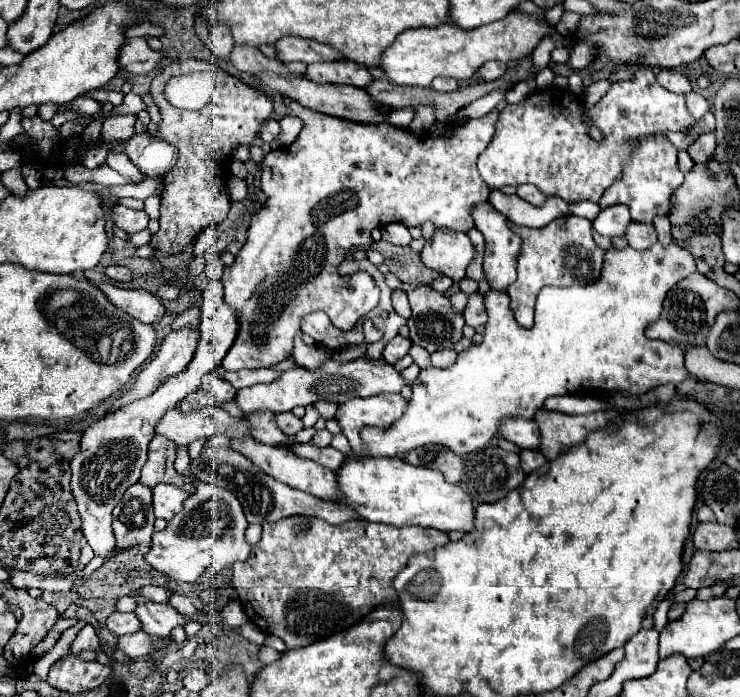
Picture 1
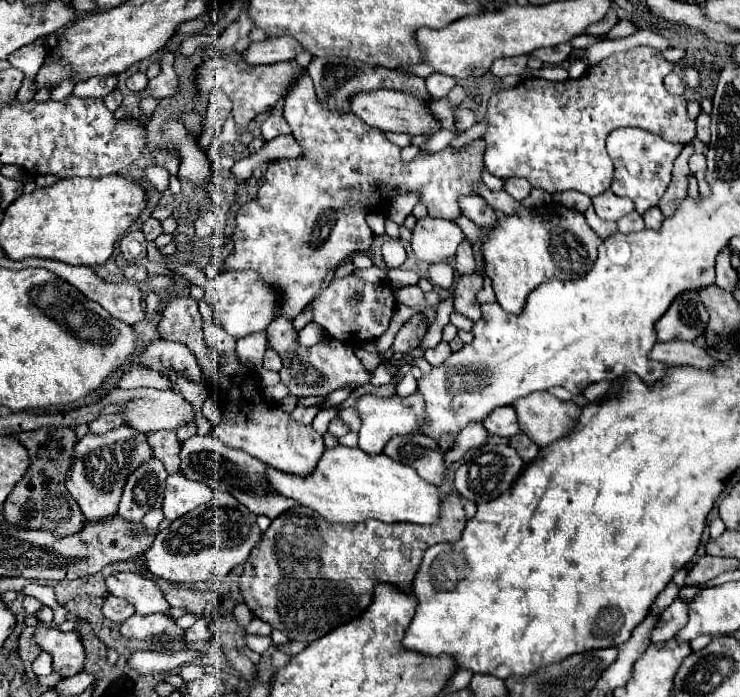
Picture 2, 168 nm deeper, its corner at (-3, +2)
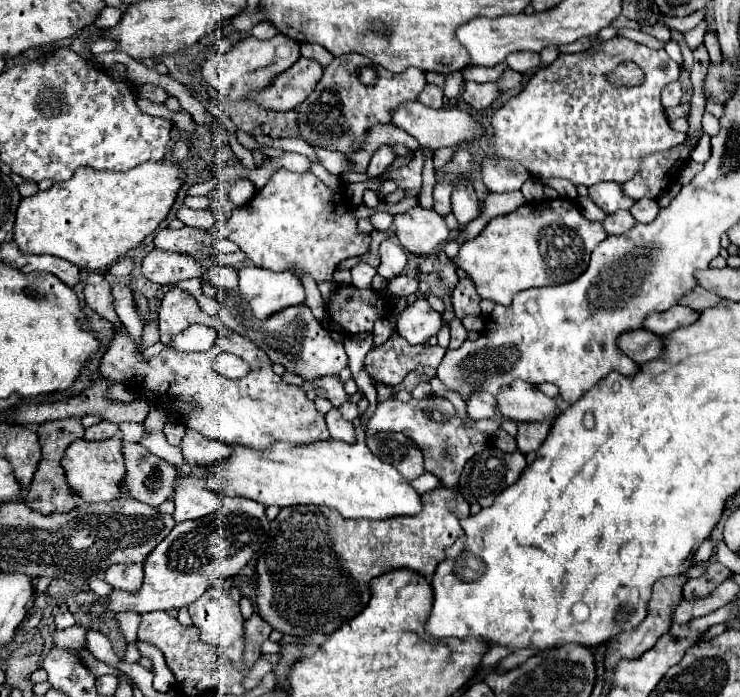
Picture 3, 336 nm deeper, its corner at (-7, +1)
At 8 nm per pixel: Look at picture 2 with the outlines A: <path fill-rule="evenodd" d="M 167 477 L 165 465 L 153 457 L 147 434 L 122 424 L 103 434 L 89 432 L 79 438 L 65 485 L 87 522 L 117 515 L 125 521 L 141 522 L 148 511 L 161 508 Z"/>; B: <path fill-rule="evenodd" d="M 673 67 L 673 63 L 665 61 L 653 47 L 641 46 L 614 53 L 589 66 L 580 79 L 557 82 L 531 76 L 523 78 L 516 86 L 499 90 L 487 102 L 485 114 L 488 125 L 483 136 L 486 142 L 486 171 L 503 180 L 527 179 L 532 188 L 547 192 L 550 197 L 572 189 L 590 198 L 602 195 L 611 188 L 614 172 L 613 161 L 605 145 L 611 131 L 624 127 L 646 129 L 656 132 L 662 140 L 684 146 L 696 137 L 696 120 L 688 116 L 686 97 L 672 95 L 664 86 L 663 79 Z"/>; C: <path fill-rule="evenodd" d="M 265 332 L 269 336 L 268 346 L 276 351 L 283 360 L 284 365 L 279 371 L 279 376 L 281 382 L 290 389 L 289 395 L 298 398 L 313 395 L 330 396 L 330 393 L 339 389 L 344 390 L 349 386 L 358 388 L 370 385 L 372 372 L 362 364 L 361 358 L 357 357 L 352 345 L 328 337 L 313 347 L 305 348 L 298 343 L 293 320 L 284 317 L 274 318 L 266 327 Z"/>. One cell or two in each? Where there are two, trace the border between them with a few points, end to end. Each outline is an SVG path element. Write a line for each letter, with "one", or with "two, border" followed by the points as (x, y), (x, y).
A: two, border (152, 457), (140, 464), (126, 478), (122, 486), (121, 497), (116, 511), (117, 514)
B: one
C: one

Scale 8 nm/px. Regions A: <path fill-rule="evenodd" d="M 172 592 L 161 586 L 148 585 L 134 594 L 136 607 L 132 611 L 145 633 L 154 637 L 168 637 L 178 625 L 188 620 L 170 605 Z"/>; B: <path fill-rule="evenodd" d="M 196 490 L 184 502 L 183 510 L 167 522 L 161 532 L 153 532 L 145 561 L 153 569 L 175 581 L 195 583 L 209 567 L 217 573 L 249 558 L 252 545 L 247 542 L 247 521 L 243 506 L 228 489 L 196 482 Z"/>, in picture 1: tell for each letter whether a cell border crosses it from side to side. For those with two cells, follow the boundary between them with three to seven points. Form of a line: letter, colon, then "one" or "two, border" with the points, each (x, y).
A: two, border (136, 593), (155, 602), (166, 602), (169, 604)
B: one

